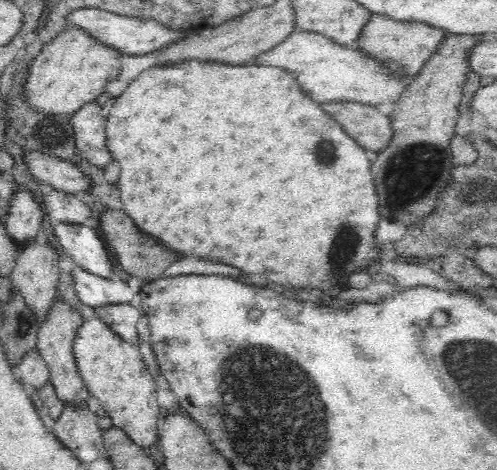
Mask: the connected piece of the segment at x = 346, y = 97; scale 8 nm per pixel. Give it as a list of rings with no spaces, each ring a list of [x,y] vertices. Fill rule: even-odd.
[[[295,30],[284,42],[277,44],[274,48],[268,50],[268,52],[262,52],[260,56],[256,56],[252,63],[286,69],[288,73],[294,75],[296,83],[302,86],[302,90],[304,90],[314,102],[320,102],[320,104],[332,101],[354,101],[361,102],[362,104],[378,105],[386,102],[386,100],[394,103],[398,100],[400,92],[404,90],[405,85],[408,83],[401,80],[402,78],[392,77],[392,75],[386,73],[386,69],[384,69],[378,61],[366,57],[366,55],[360,53],[358,49],[340,46],[328,39],[326,35],[321,35],[316,32]]]

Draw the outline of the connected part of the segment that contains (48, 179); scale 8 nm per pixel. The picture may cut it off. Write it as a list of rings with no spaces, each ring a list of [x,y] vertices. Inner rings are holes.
[[[22,152],[26,169],[37,181],[50,184],[55,190],[75,194],[90,187],[90,179],[74,163],[52,154]]]

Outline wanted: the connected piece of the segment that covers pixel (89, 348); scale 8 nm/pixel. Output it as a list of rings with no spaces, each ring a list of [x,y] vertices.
[[[90,318],[78,326],[73,355],[80,377],[88,387],[94,405],[104,409],[113,426],[123,431],[134,444],[148,450],[159,438],[160,407],[157,384],[146,370],[136,345],[124,341],[102,319]]]

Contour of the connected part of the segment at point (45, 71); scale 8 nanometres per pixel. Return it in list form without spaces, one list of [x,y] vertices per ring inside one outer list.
[[[67,27],[48,44],[44,44],[40,54],[32,60],[22,92],[26,103],[38,113],[73,114],[86,102],[95,101],[106,90],[108,82],[120,74],[121,55],[120,52],[90,38],[84,30]]]

